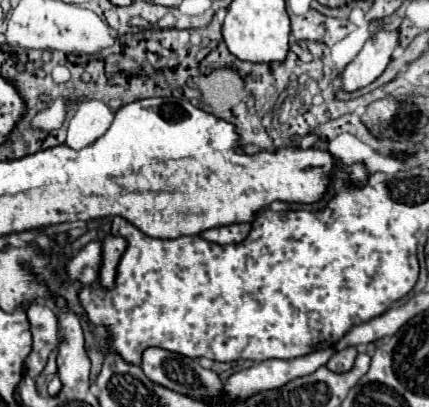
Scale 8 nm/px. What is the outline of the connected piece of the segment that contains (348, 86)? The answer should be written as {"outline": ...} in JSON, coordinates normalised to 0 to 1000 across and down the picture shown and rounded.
{"outline":[[[881,74],[839,123],[839,133],[797,177],[797,221],[830,226],[867,206],[904,162],[918,118],[928,113],[928,84]]]}

